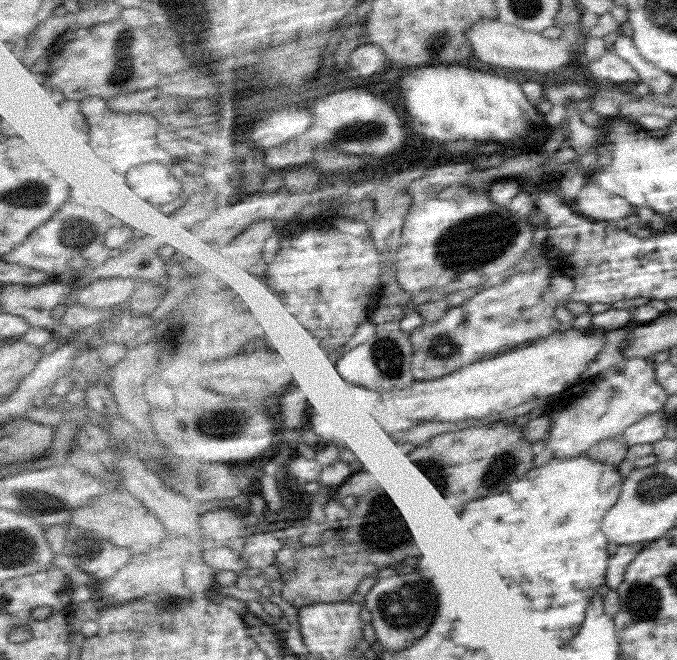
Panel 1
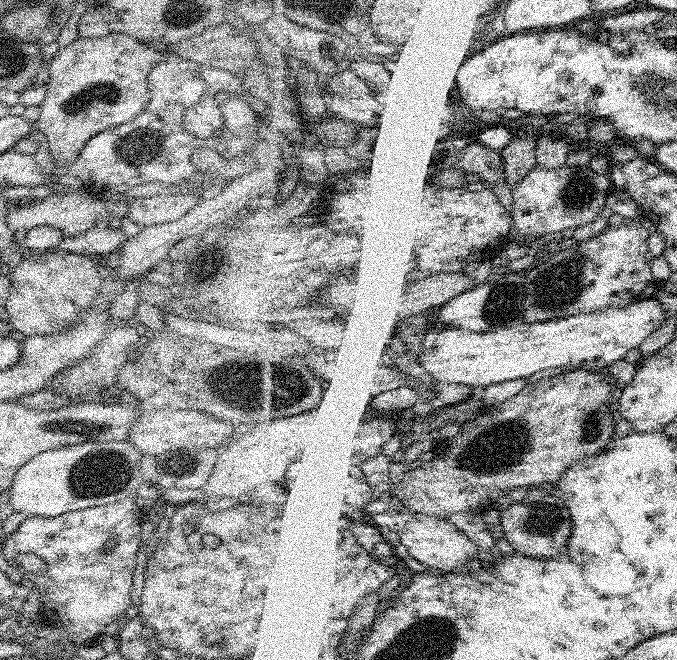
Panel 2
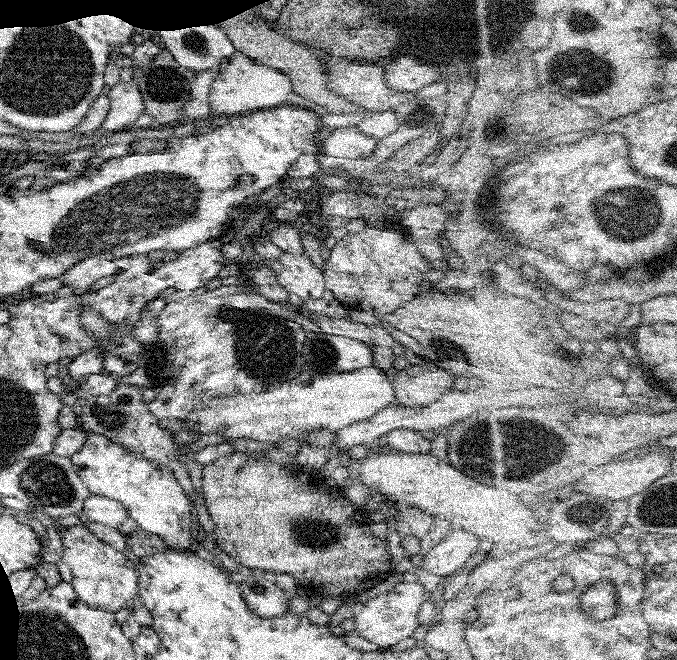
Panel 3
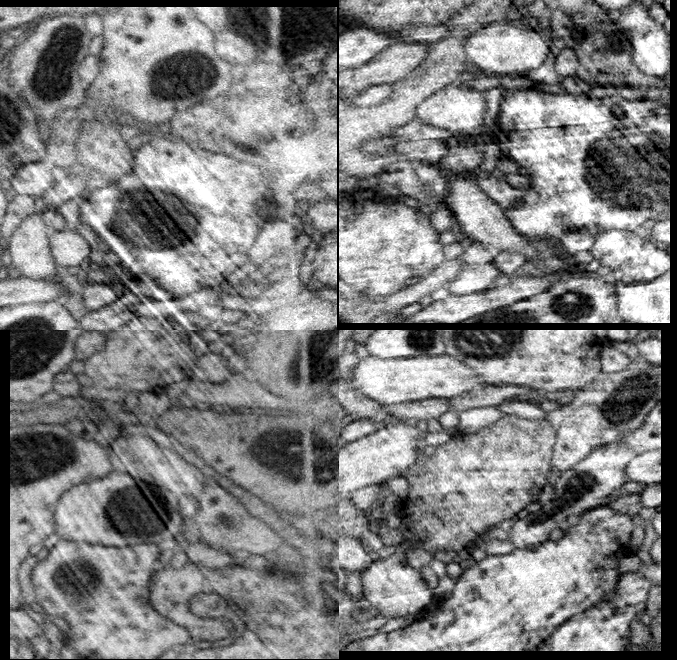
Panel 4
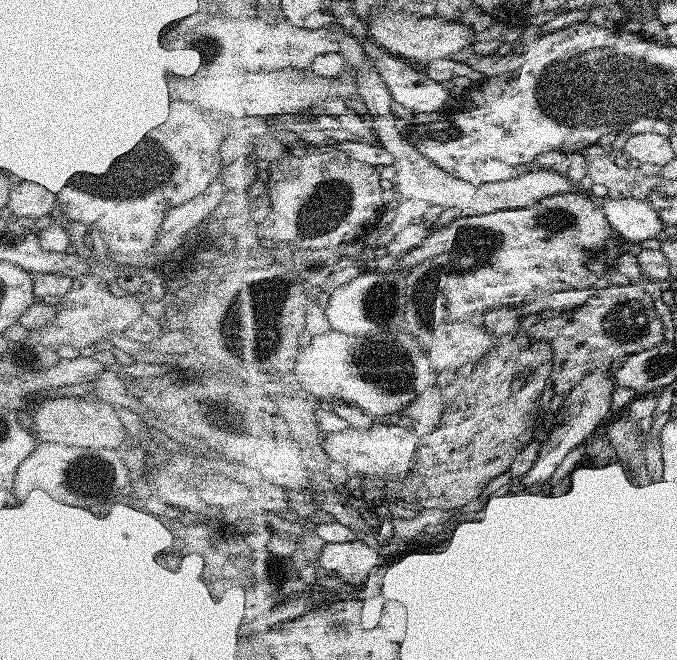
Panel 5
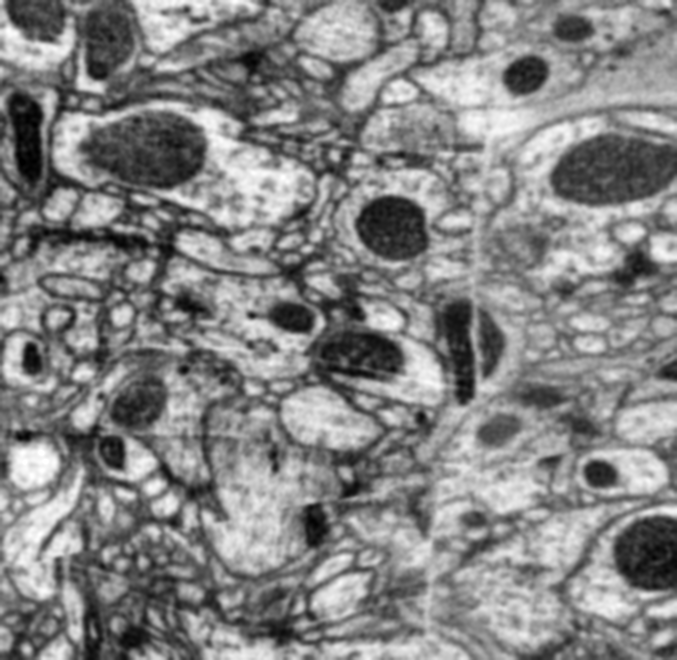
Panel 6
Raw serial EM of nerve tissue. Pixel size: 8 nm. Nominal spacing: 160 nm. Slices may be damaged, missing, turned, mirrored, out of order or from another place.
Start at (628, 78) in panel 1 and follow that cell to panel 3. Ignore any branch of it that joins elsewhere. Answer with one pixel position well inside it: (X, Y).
(124, 102)

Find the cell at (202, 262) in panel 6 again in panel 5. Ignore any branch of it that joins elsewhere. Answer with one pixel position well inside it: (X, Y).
(496, 196)

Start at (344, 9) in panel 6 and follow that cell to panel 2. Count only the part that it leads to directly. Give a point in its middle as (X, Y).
(535, 4)

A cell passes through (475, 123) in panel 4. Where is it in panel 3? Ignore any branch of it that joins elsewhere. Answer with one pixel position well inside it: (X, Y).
(345, 143)

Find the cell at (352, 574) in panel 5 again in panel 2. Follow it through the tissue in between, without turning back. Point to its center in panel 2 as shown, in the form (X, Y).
(437, 542)

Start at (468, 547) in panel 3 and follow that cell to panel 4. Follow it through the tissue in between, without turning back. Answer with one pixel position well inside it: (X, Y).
(352, 555)

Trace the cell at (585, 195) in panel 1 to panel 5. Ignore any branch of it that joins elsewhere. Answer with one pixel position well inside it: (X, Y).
(648, 149)

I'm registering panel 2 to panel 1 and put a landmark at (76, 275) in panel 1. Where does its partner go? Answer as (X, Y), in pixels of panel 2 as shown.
(128, 191)

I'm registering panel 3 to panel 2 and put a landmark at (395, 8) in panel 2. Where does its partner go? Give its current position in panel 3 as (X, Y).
(334, 73)

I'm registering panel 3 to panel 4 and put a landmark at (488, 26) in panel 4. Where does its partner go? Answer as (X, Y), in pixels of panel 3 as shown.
(283, 65)

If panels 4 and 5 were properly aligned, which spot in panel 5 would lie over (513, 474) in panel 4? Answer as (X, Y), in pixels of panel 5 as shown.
(510, 414)

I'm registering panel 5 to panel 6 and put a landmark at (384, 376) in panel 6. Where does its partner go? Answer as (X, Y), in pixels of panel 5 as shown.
(344, 388)

